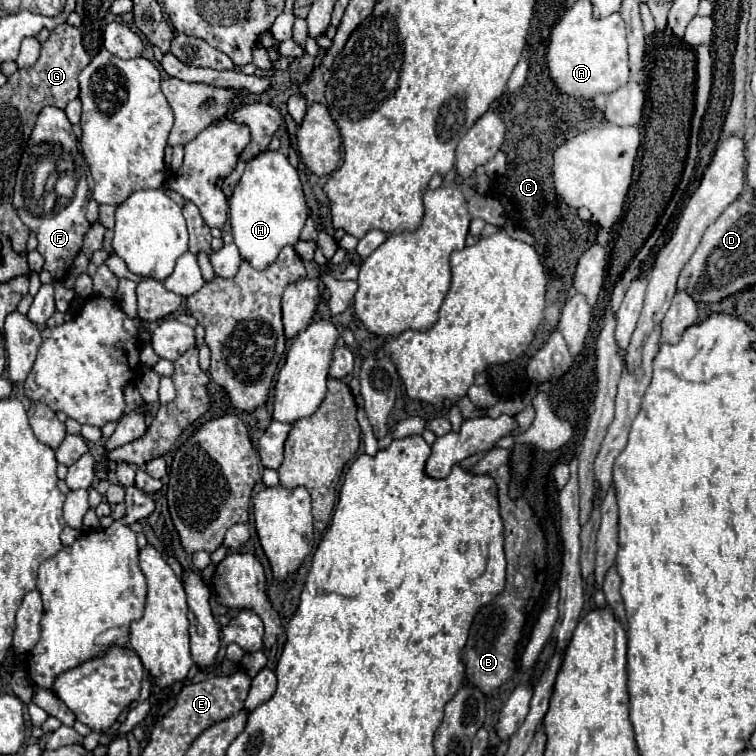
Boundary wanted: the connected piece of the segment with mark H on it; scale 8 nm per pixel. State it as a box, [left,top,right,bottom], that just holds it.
[230,150,308,270]

